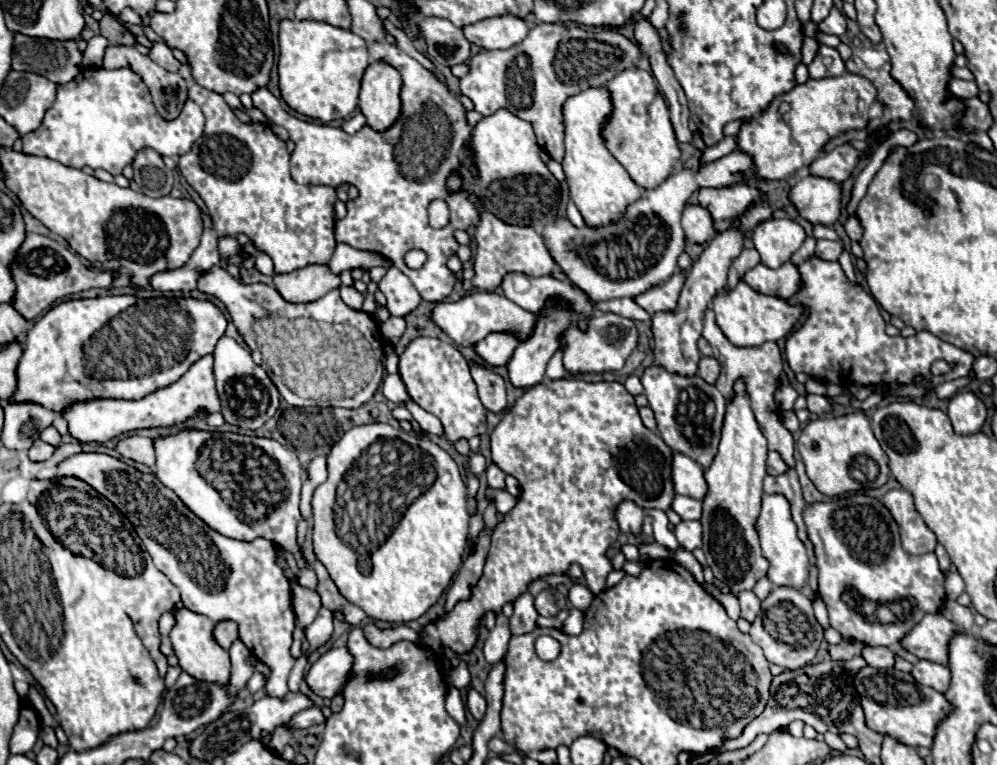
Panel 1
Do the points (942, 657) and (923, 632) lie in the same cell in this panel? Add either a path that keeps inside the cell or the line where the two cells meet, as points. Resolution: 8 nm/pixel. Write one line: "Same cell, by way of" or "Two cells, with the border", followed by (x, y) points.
Same cell, by way of (934, 645)

